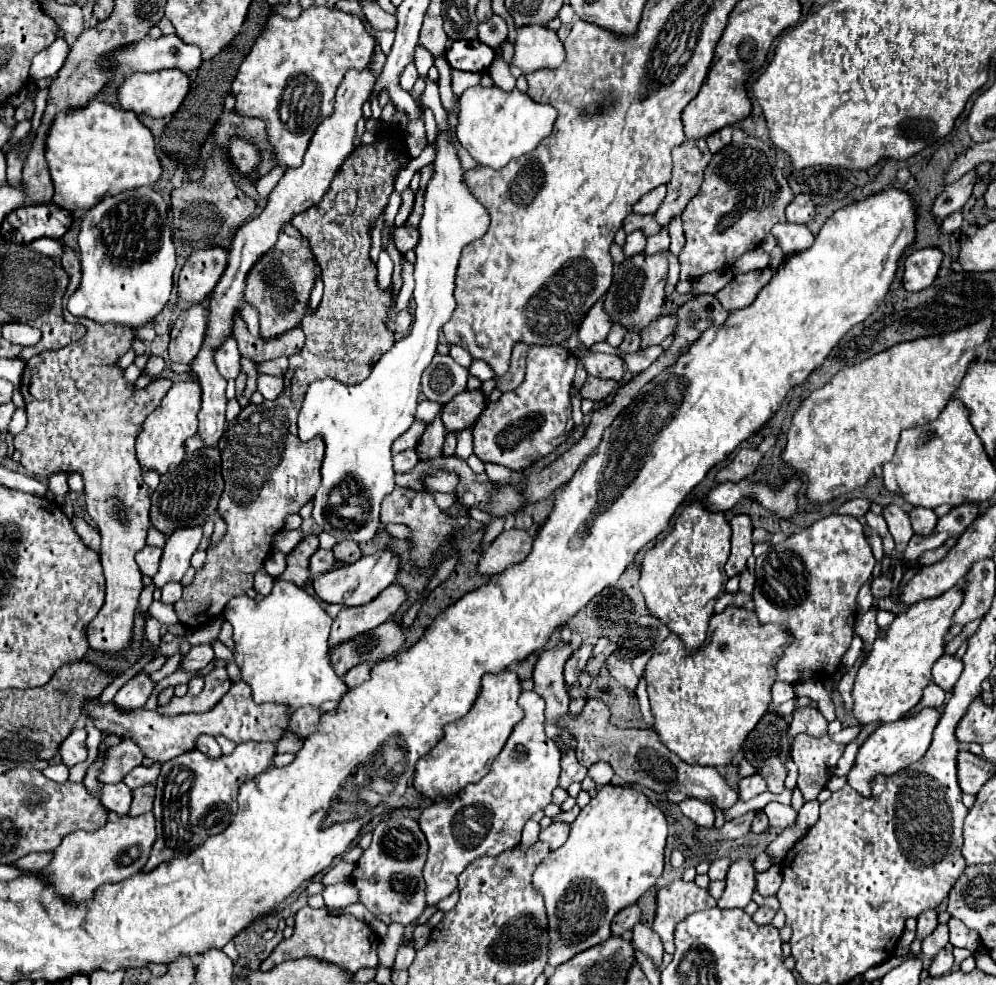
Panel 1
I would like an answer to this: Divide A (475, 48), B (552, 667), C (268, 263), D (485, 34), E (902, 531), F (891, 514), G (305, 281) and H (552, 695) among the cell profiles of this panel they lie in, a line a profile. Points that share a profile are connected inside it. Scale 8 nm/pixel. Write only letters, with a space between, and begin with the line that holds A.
A
B H
C G
D
E F

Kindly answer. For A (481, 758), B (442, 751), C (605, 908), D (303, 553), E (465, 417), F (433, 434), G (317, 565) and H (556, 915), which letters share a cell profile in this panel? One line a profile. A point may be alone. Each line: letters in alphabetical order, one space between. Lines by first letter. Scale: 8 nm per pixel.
A B
C H
D
E
F
G

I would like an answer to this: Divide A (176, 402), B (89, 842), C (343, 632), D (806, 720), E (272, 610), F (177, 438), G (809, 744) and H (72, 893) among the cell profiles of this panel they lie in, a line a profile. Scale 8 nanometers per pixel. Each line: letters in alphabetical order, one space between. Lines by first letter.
A F
B H
C
D
E
G

